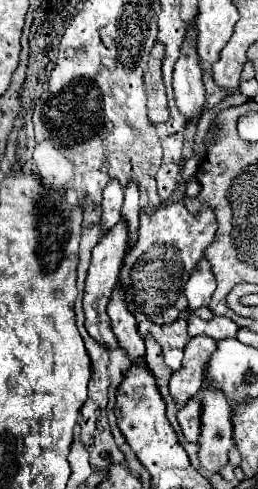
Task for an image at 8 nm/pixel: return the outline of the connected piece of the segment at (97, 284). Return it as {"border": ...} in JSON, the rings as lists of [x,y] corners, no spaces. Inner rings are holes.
{"border":[[[123,222],[115,224],[101,240],[99,244],[93,248],[91,254],[91,266],[89,266],[89,274],[85,278],[85,296],[83,296],[83,310],[85,310],[85,330],[89,332],[89,336],[93,340],[97,340],[101,346],[105,346],[107,350],[115,350],[117,338],[109,326],[109,316],[105,312],[107,300],[111,296],[111,288],[119,278],[119,270],[121,270],[121,262],[125,256],[125,246],[127,246],[127,228]]]}

